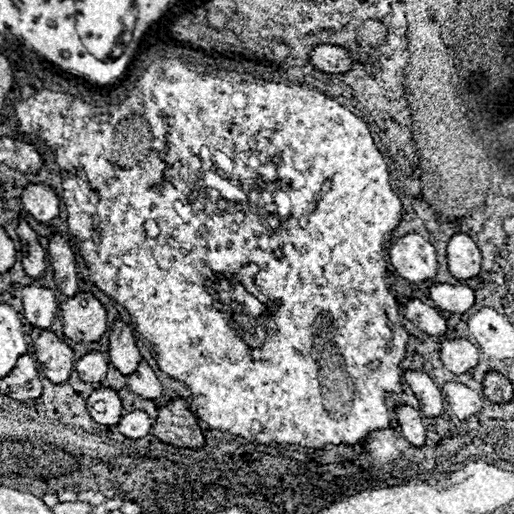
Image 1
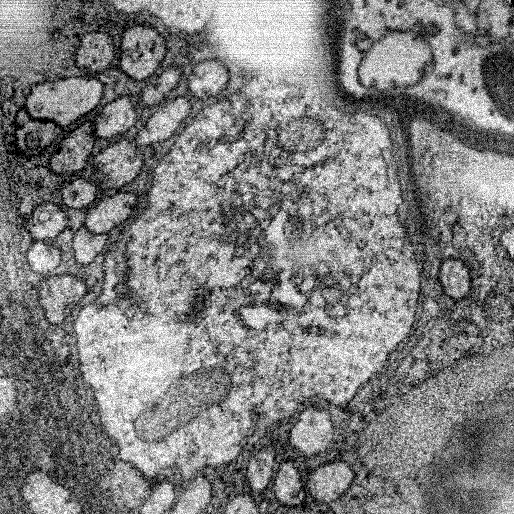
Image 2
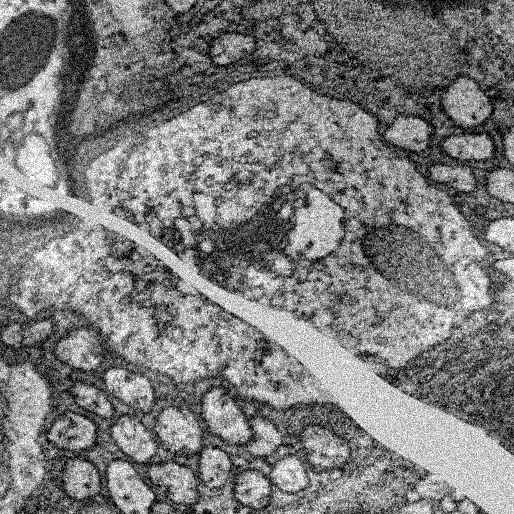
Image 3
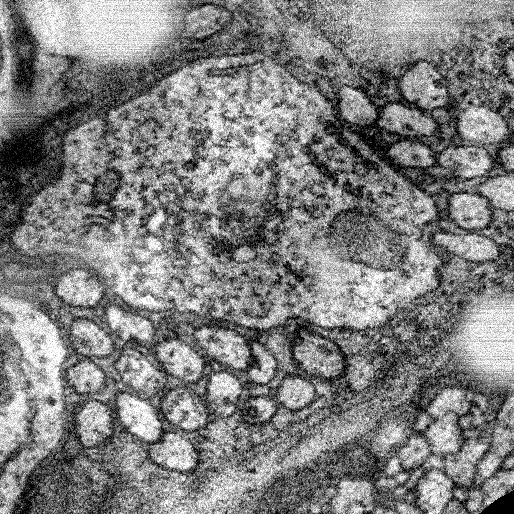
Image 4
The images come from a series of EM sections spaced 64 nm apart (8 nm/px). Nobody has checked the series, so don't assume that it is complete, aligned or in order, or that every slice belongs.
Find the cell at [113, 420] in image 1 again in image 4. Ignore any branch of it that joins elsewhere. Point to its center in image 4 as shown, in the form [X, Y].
[261, 410]

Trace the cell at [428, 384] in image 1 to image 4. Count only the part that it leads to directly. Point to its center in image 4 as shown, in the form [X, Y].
[470, 211]

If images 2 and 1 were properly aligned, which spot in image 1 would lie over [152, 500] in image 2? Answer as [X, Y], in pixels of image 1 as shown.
[402, 423]

